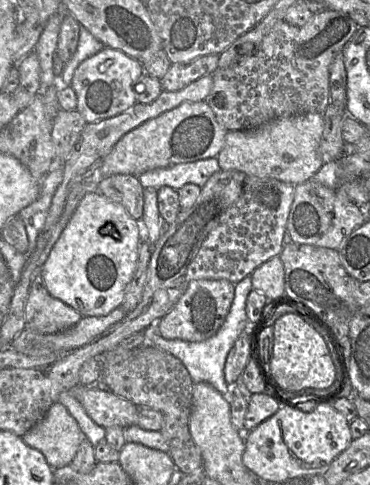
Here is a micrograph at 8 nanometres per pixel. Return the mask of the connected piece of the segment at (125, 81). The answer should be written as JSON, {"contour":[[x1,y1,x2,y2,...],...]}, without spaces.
{"contour":[[104,47,76,68,71,86,77,95,76,110,87,123,114,117,136,102,135,84,145,73,143,65,118,49]]}

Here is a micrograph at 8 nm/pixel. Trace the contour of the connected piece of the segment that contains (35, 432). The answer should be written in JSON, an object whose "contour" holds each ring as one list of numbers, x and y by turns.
{"contour":[[57,401,21,438,40,451,52,469,57,469,71,464,83,436,76,420]]}

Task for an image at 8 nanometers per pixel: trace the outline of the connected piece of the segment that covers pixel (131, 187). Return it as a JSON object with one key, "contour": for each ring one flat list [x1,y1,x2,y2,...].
{"contour":[[131,174,104,176,96,185,96,190,122,204,136,220,142,220,144,210,144,187,139,177]]}

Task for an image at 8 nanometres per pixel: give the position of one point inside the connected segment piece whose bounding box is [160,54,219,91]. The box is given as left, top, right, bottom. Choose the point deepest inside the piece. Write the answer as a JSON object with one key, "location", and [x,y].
{"location":[178,76]}

